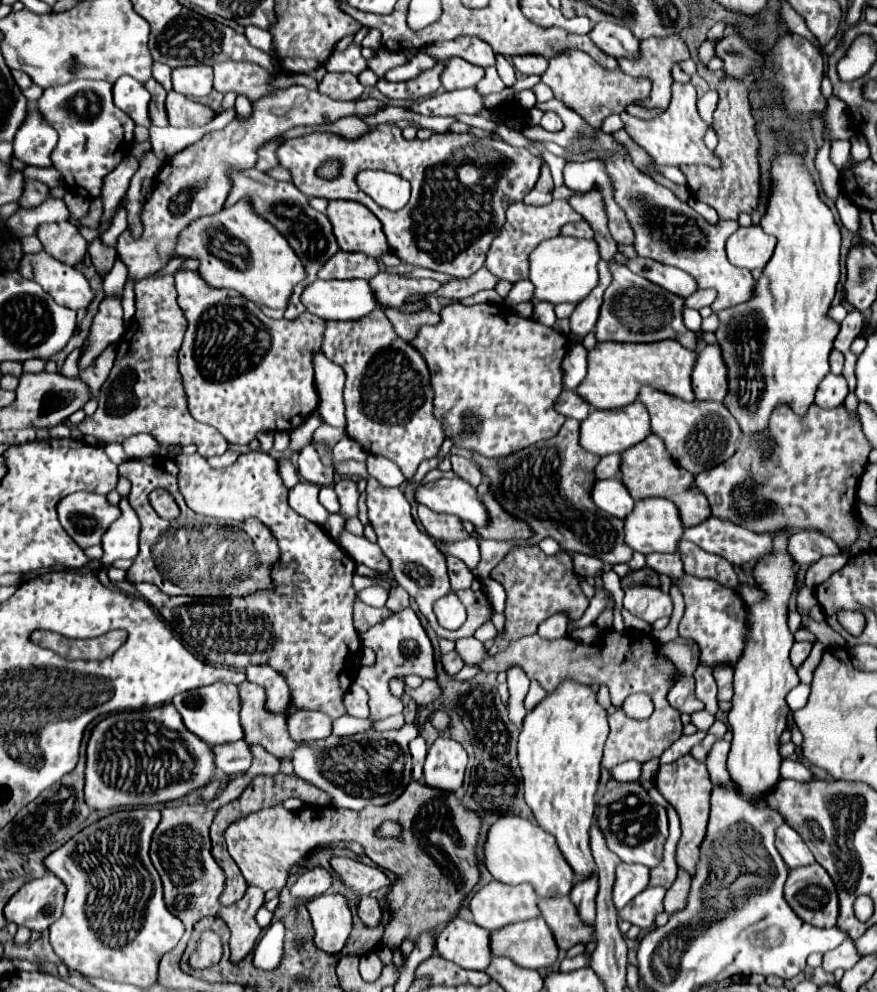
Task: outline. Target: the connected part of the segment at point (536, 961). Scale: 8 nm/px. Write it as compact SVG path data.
M539 916L517 922L491 934L491 950L495 956L507 956L523 968L549 968L559 956L553 932Z

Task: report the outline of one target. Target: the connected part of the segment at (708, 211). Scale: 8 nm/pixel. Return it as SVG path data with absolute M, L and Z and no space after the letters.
M691 198L689 202L687 202L693 210L697 210L707 222L711 222L711 224L715 224L715 222L719 222L719 216L717 216L717 212L711 208L711 206L707 206L707 204L701 204L701 202L695 202L695 198Z

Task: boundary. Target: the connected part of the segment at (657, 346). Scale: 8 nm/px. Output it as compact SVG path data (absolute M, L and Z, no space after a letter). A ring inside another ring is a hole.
M659 340L651 344L619 344L619 342L599 342L595 350L589 352L589 372L579 384L577 392L593 408L611 410L621 408L637 400L641 386L651 386L667 394L675 394L687 402L695 400L691 388L691 370L695 366L697 352L687 350L675 340Z

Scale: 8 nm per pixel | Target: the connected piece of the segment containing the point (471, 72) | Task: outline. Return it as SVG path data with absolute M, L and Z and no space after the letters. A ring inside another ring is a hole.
M451 58L447 68L441 76L445 90L459 90L459 88L473 88L485 76L485 68L469 64L463 58Z

